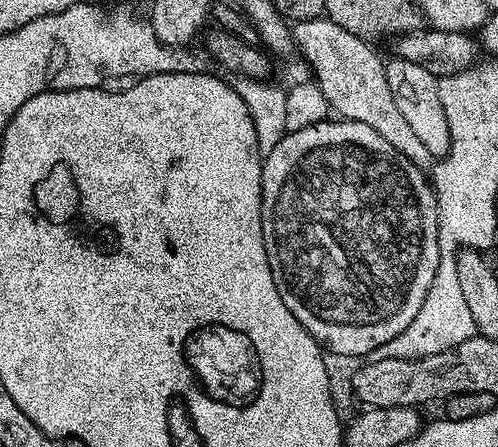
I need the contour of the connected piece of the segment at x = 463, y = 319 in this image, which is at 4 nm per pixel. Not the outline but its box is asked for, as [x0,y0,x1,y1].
[396,250,475,357]

